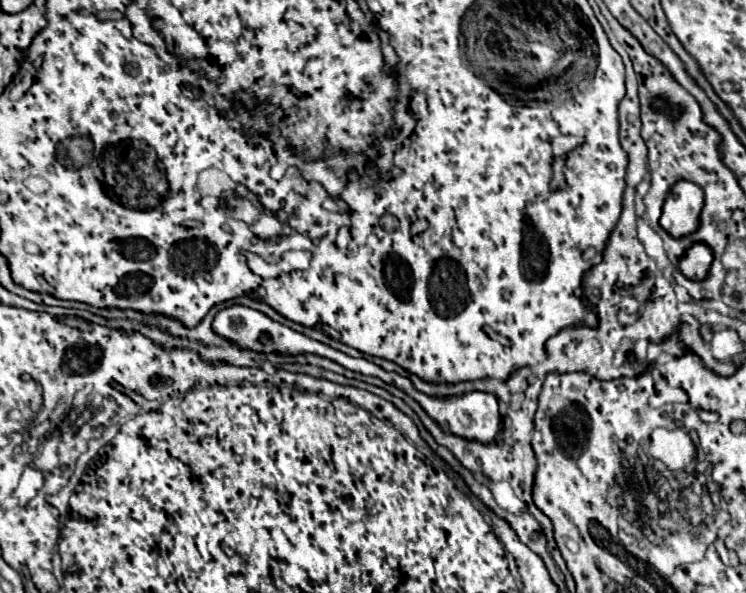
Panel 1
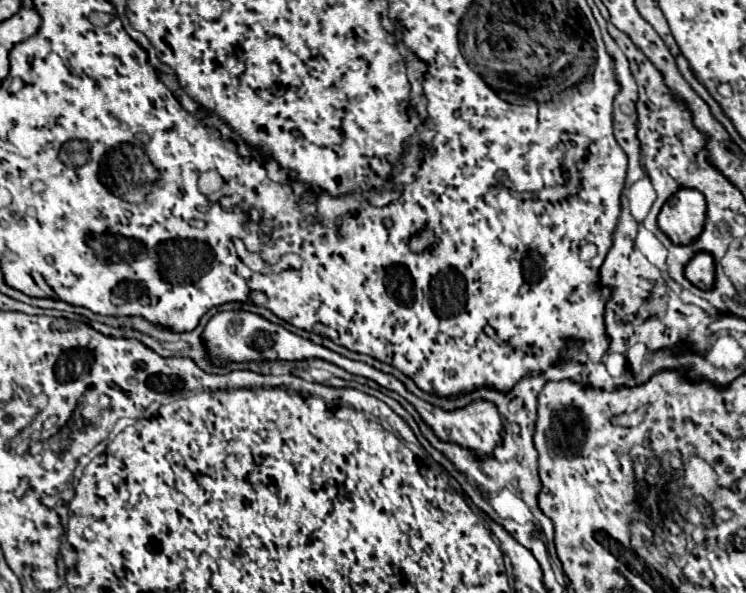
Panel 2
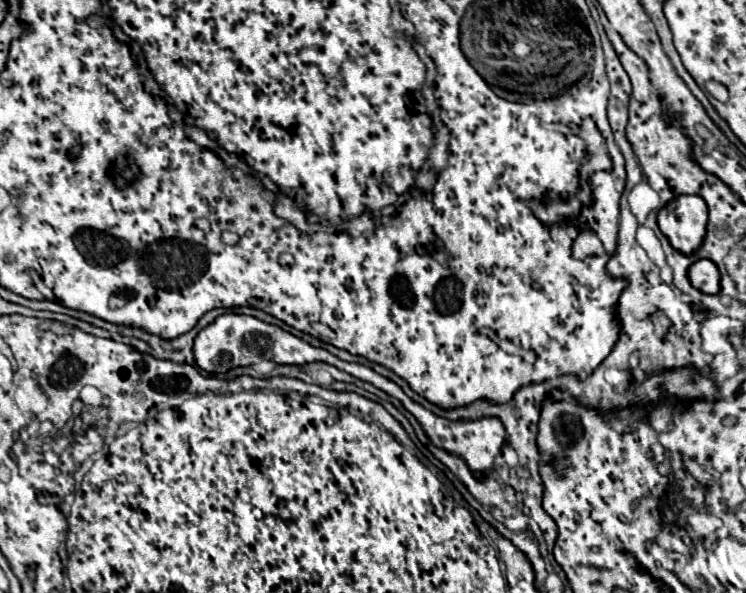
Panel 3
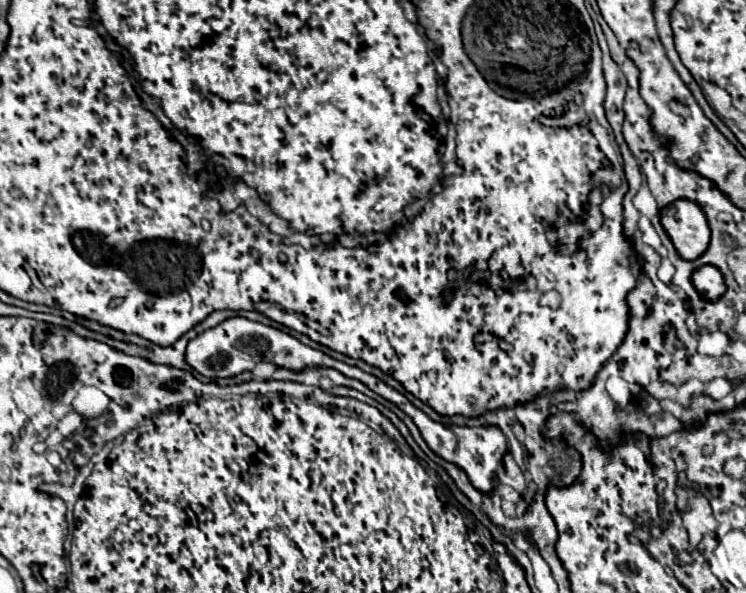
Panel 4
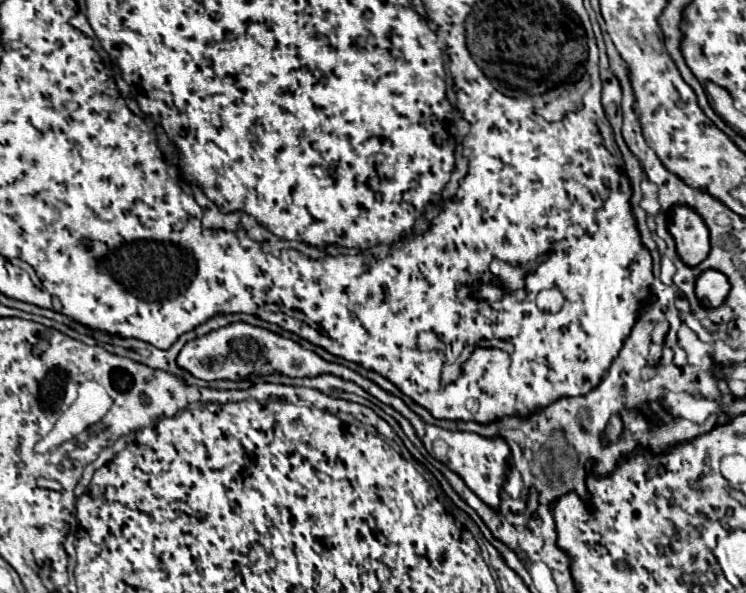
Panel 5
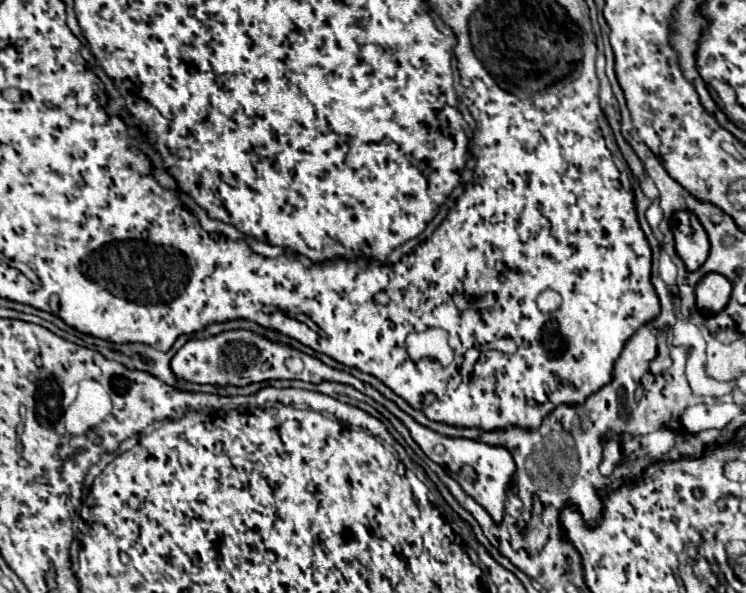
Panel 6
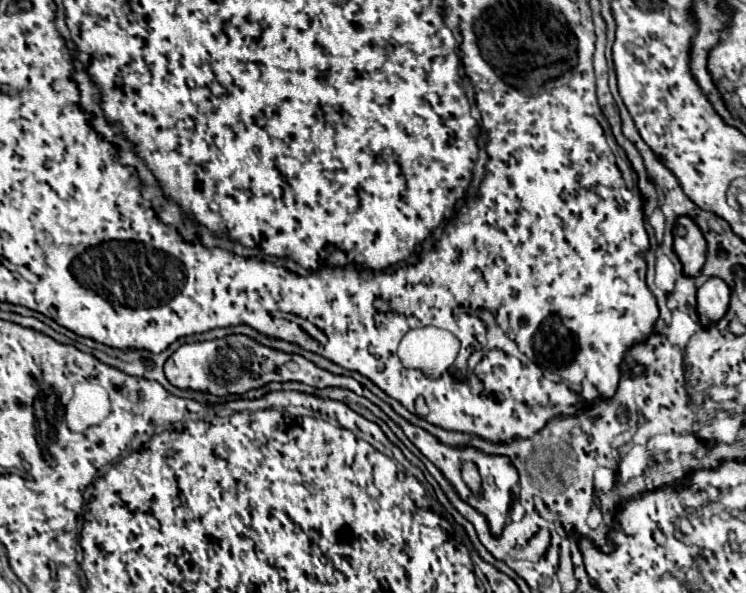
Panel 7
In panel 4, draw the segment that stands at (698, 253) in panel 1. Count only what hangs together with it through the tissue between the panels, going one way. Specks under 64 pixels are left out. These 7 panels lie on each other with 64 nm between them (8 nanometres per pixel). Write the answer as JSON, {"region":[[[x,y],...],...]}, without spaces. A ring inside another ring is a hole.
{"region":[[[704,264],[702,268],[698,268],[692,274],[692,284],[700,292],[700,296],[704,296],[708,300],[718,300],[726,290],[720,270],[710,264]]]}

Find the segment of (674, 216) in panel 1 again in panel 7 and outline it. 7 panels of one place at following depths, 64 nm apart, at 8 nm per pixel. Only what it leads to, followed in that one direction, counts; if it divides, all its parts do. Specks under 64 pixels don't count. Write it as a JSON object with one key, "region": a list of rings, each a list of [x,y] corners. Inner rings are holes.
{"region":[[[680,216],[676,220],[674,252],[678,254],[686,276],[696,276],[700,272],[700,268],[704,266],[706,240],[690,216]]]}

